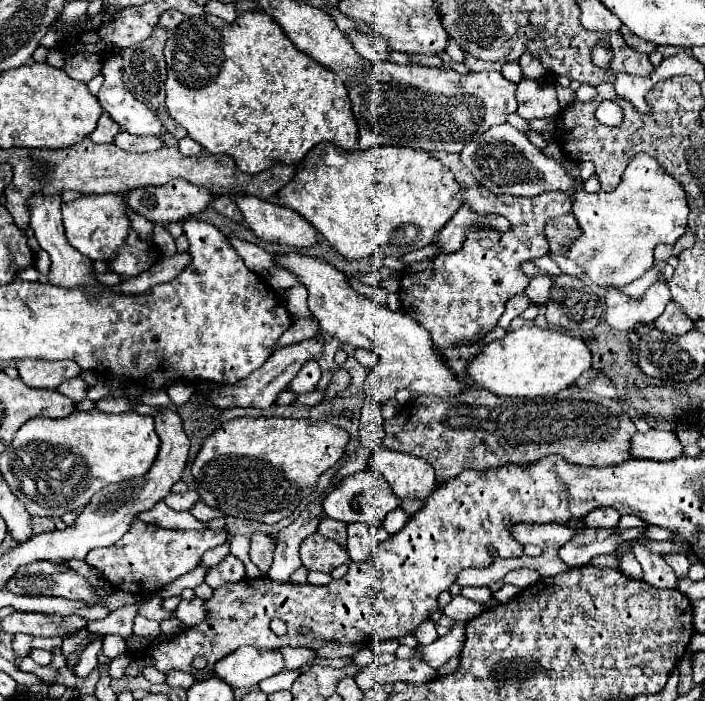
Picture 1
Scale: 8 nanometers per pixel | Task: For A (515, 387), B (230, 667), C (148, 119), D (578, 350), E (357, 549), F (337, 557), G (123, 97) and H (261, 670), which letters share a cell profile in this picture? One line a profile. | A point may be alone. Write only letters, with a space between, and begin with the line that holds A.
A D
B H
C G
E
F

